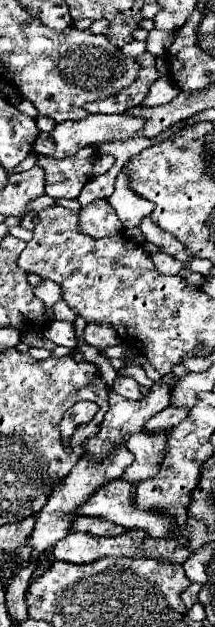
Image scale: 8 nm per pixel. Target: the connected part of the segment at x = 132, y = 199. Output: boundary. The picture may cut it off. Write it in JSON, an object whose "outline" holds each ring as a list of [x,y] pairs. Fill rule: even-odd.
{"outline":[[[123,167],[123,171],[117,175],[115,181],[115,191],[109,197],[109,203],[113,205],[113,209],[117,211],[117,217],[121,219],[121,223],[125,227],[139,227],[141,219],[145,215],[149,215],[153,211],[153,203],[147,201],[145,197],[137,195],[131,187],[129,187],[129,175]]]}

